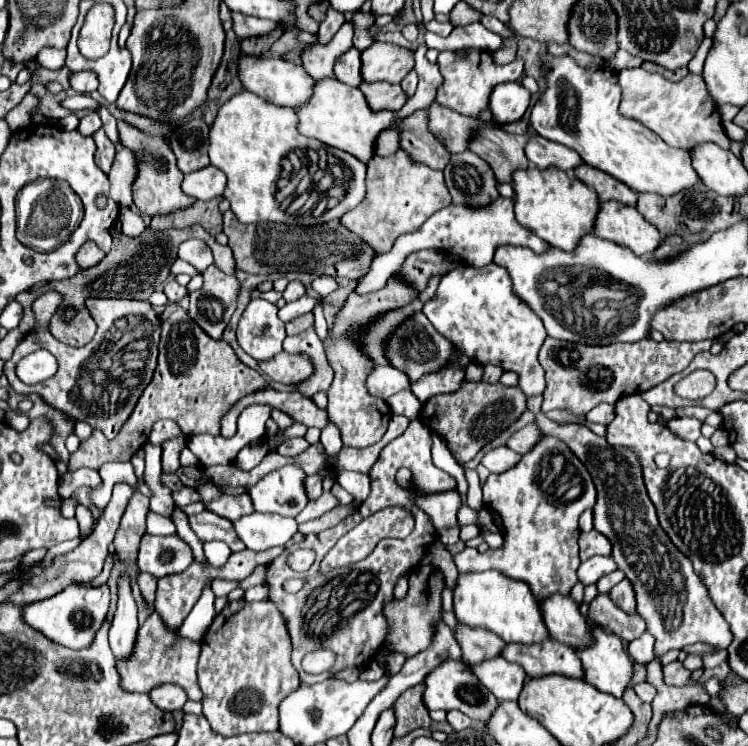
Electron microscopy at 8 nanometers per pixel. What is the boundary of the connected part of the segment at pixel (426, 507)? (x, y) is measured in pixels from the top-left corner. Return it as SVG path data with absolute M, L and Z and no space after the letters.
M456 490L442 492L440 496L422 496L422 498L416 498L416 502L434 520L436 530L460 526L458 524L458 510L462 506L462 500Z

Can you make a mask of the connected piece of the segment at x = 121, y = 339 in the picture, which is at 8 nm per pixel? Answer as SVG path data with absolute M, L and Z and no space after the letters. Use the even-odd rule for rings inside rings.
M46 292L32 304L36 324L34 328L22 338L22 342L16 346L10 360L4 362L4 374L10 382L10 386L18 394L38 394L48 406L60 410L66 414L74 424L86 422L94 430L102 430L106 438L114 438L120 432L120 424L124 424L140 394L150 384L156 358L158 358L158 340L160 340L160 324L158 314L150 306L150 302L142 300L112 300L112 298L86 298L86 308L90 310L90 316L94 318L98 330L82 348L72 348L56 340L50 330L48 322L64 302L60 292ZM34 350L50 350L54 358L58 360L58 372L36 386L24 386L16 374L14 366L22 358L22 352L34 352Z

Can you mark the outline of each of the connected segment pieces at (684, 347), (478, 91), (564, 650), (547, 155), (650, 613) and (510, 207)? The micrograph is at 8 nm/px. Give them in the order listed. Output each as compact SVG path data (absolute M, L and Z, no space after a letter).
M546 338L540 348L540 364L546 370L544 412L568 410L574 416L584 416L598 404L616 404L624 394L646 392L666 378L682 372L698 352L710 350L712 340L704 342L654 342L650 338L640 342L616 342L608 346L570 344Z
M470 50L466 58L456 58L452 52L440 52L438 66L444 76L444 84L436 96L436 102L444 108L450 108L464 116L480 116L490 110L490 94L498 84L516 82L522 74L522 60L516 58L512 64L498 66L494 64L490 52L486 50Z
M552 638L546 640L546 644L532 644L530 648L522 644L506 644L502 656L520 664L530 678L542 678L550 674L584 678L584 668L576 650Z
M536 136L526 144L526 156L540 170L558 168L562 172L570 172L584 164L584 160L580 158L578 152L574 152L562 144L544 140L542 136Z
M544 414L536 416L536 424L542 432L560 438L580 458L594 478L598 500L594 506L594 528L612 542L612 558L626 578L634 584L638 614L646 620L648 632L656 638L656 656L672 648L684 648L694 642L716 646L716 650L728 648L732 632L722 614L712 604L706 586L696 576L692 562L684 556L658 524L656 508L650 502L642 484L642 470L636 456L618 446L610 446L602 436L588 438L580 432L556 432L556 424Z
M498 198L494 204L490 204L482 210L450 204L442 210L438 210L436 214L432 214L416 232L402 234L394 242L394 248L390 252L380 254L378 260L372 262L368 274L362 278L362 282L354 290L356 292L374 292L374 288L382 288L382 284L386 284L388 276L392 276L404 264L404 258L408 254L416 252L416 250L442 248L444 252L450 252L452 256L458 256L466 264L480 268L484 264L490 264L496 248L504 246L504 244L524 246L524 248L534 250L536 254L544 254L544 252L550 250L548 242L544 242L542 238L534 236L530 230L526 230L518 224L518 220L514 216L514 200L510 200L510 198Z

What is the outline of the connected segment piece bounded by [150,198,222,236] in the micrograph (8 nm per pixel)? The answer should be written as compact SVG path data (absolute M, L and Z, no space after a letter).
M222 198L206 200L206 202L196 202L194 206L182 210L182 212L172 212L170 216L154 216L150 222L152 230L170 230L170 228L190 228L190 226L202 226L208 234L216 236L222 232L222 214L218 210L218 202Z

